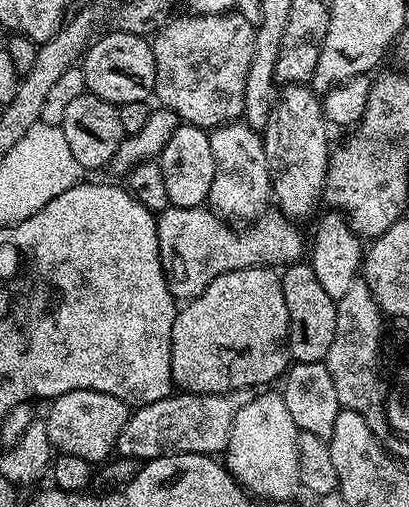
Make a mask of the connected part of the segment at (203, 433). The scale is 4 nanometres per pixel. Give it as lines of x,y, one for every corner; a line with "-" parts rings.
242,388
214,395
176,392
158,402
139,405
117,439
115,453
145,462
178,453
217,455
227,446
228,421
253,400
251,389

